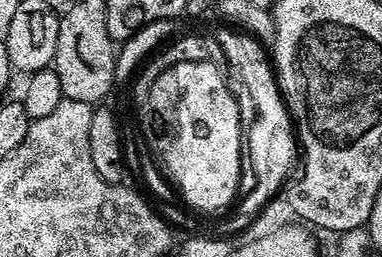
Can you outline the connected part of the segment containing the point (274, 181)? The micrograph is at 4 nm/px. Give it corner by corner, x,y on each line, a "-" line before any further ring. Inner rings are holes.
251,92
251,99
255,100
257,120
246,132
246,158
248,166
256,174
256,184
237,201
236,209
238,208
239,214
228,224
236,234
244,231
263,207
283,189
289,181
290,172
297,167
300,154
293,117
289,110
278,116
278,108
285,108
286,103
270,104
270,100
266,100
266,92
258,92
258,96

